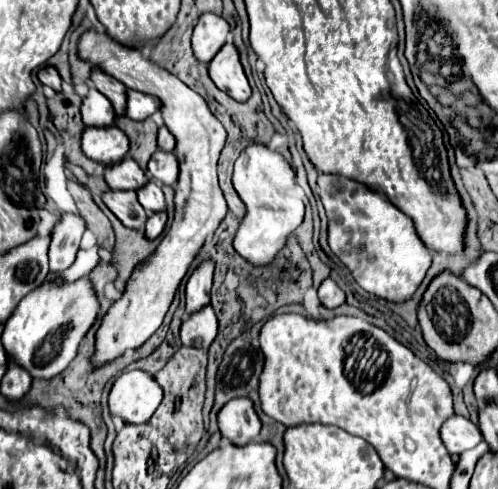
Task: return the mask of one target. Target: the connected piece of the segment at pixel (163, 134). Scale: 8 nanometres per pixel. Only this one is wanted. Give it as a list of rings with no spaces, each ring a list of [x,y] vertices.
[[[162,126],[162,128],[158,130],[158,148],[160,148],[160,150],[166,150],[166,152],[172,152],[174,146],[176,146],[176,140],[174,140],[172,132],[168,132],[168,128]]]

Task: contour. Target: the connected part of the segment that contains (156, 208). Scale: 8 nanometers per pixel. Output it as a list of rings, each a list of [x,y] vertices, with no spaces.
[[[150,178],[146,182],[146,186],[142,186],[138,190],[138,200],[140,200],[140,204],[144,206],[146,212],[160,212],[160,210],[166,208],[162,188],[158,186],[158,182],[154,178]]]

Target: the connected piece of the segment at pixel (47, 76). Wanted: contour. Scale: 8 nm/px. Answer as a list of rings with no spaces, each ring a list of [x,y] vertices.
[[[44,66],[40,72],[38,72],[38,80],[44,84],[44,86],[50,86],[52,90],[60,92],[62,88],[62,78],[58,74],[58,70],[54,66]]]

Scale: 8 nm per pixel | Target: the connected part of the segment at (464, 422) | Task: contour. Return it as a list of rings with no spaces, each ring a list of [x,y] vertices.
[[[454,414],[440,428],[440,438],[444,440],[444,446],[450,452],[450,456],[458,458],[460,452],[474,448],[482,440],[482,434],[478,426],[472,424],[468,418]]]

